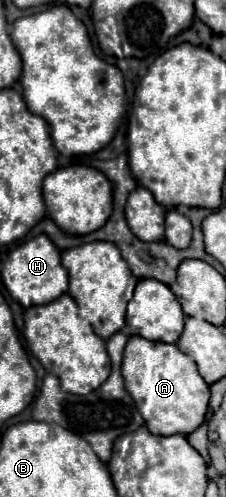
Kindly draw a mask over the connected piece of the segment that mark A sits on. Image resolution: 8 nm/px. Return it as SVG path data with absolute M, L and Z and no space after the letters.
M131 336L123 352L121 374L135 406L139 412L143 410L141 414L151 434L187 436L203 424L209 404L209 384L199 376L195 362L175 344Z

